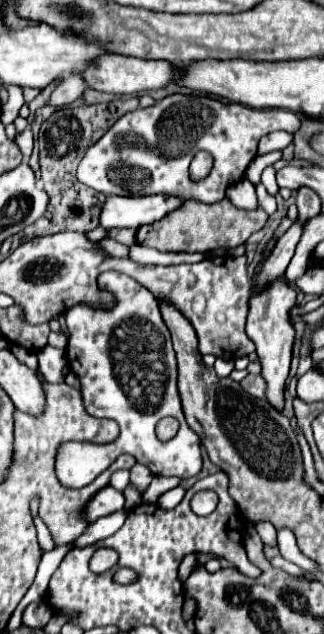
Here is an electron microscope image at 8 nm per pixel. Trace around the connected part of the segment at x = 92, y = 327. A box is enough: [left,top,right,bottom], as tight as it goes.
[56,272,202,488]

